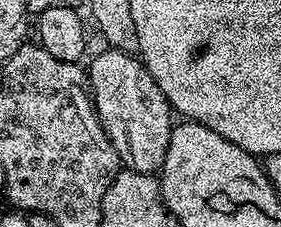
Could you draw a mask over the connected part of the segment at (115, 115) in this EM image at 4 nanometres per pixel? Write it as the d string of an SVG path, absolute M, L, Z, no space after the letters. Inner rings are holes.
M103 48L92 60L91 70L89 66L89 93L95 103L95 113L103 123L103 131L107 133L107 139L113 144L115 151L119 153L120 163L129 170L158 175L165 164L165 152L169 152L173 111L161 88L157 88L157 80L153 80L142 61L135 54L127 54L123 50Z

